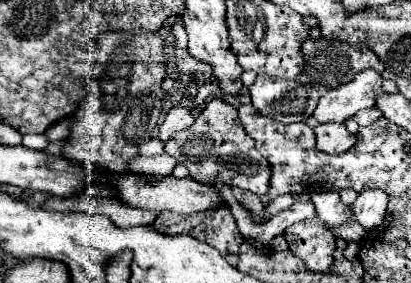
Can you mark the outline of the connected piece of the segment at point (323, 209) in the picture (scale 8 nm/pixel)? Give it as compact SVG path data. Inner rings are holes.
M327 190L327 192L315 192L315 194L313 194L313 202L315 202L317 216L319 216L329 228L353 220L351 208L345 206L345 204L341 202L339 194L333 192L333 190Z

